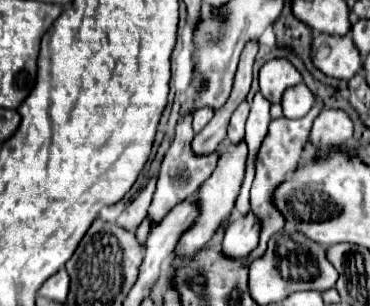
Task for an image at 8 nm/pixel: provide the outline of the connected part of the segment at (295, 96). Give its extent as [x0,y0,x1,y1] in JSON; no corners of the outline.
[281,82,315,118]

